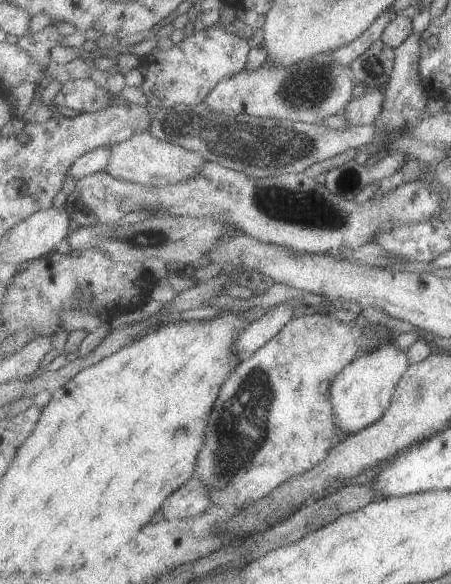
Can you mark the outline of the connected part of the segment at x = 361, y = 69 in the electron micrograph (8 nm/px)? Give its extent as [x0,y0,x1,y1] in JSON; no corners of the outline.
[350,41,396,92]

